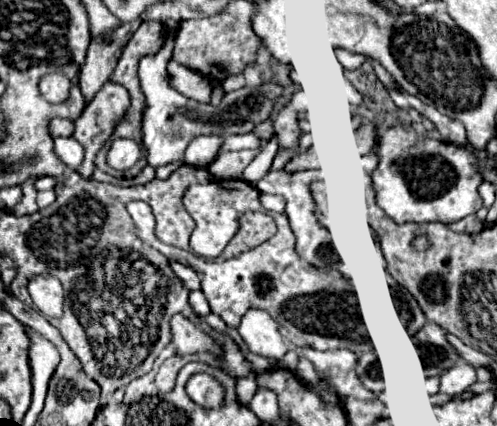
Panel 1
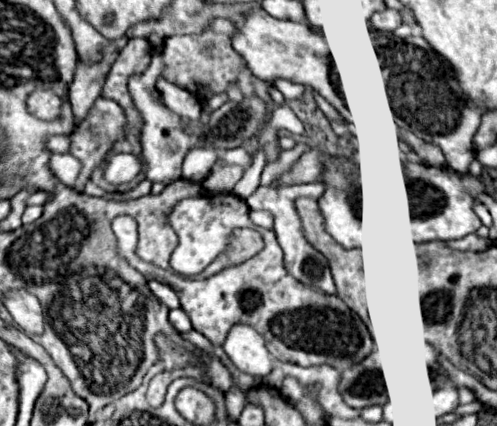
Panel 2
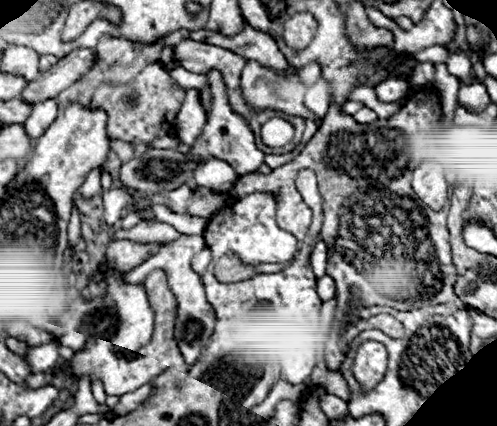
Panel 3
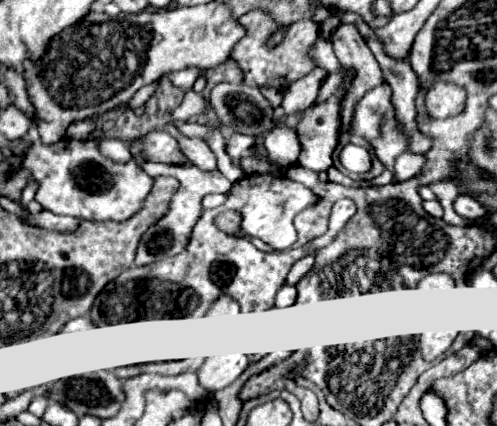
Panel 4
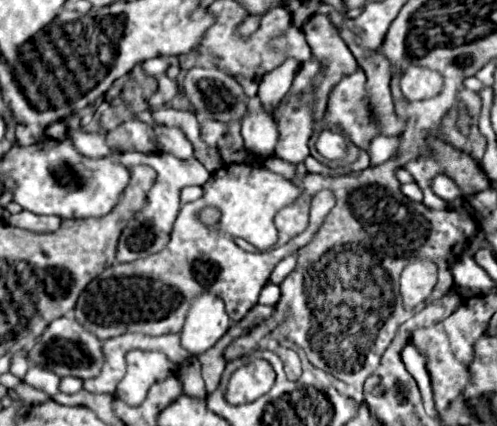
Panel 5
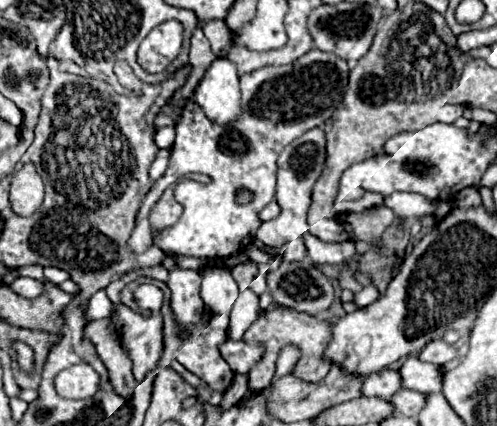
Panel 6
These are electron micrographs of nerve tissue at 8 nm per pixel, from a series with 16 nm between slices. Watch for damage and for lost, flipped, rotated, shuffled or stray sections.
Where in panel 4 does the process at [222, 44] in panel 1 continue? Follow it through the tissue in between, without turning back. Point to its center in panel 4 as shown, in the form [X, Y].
[279, 67]

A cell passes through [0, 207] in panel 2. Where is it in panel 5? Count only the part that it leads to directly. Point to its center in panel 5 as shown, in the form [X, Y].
[444, 187]

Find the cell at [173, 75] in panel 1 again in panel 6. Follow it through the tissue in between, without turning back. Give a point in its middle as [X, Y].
[246, 307]

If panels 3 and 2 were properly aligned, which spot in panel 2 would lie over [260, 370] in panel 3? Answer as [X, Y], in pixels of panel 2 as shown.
[287, 341]

